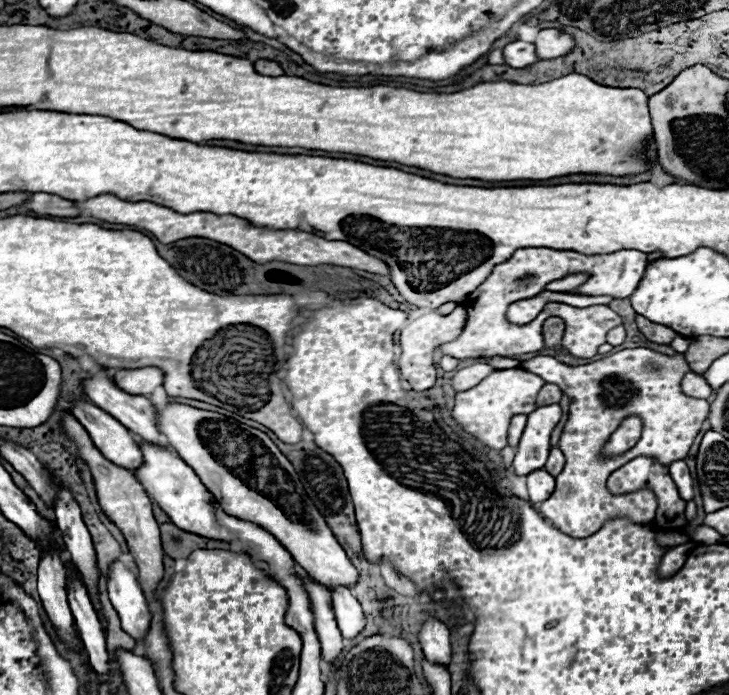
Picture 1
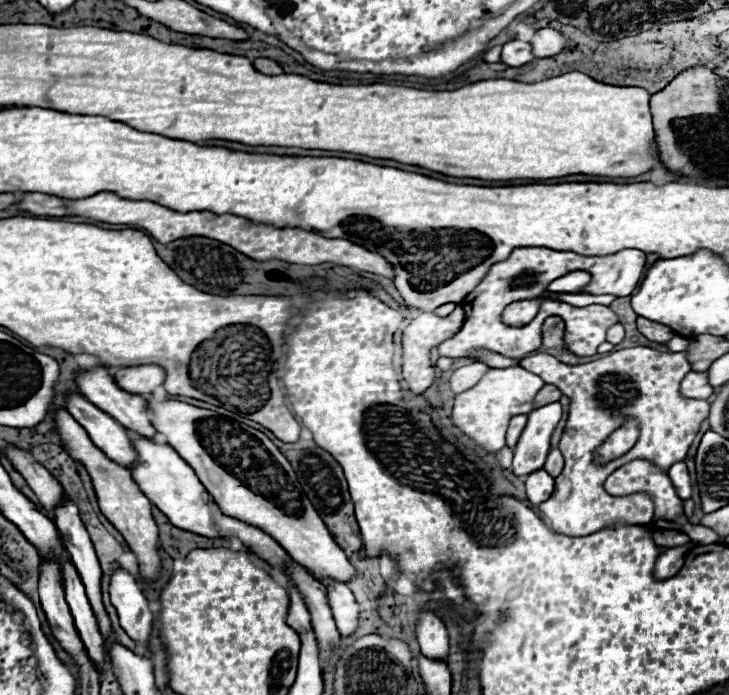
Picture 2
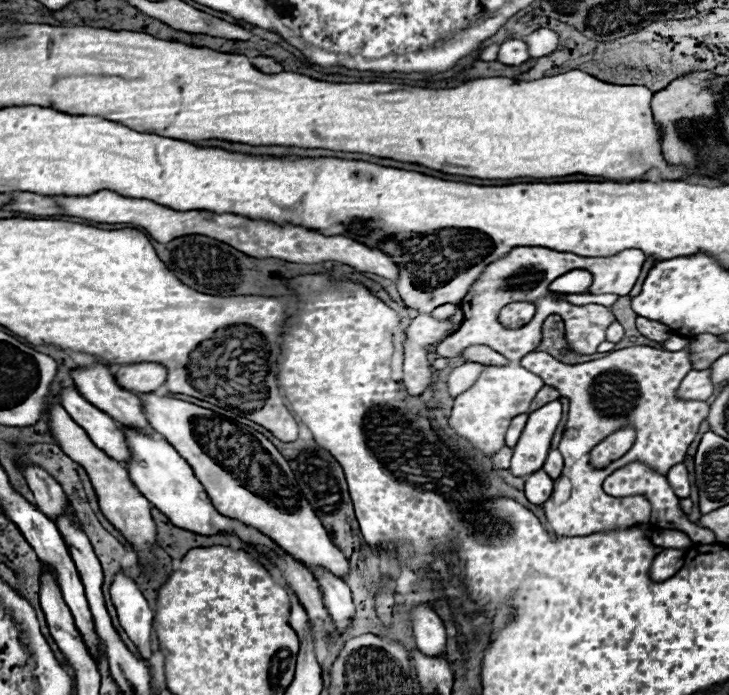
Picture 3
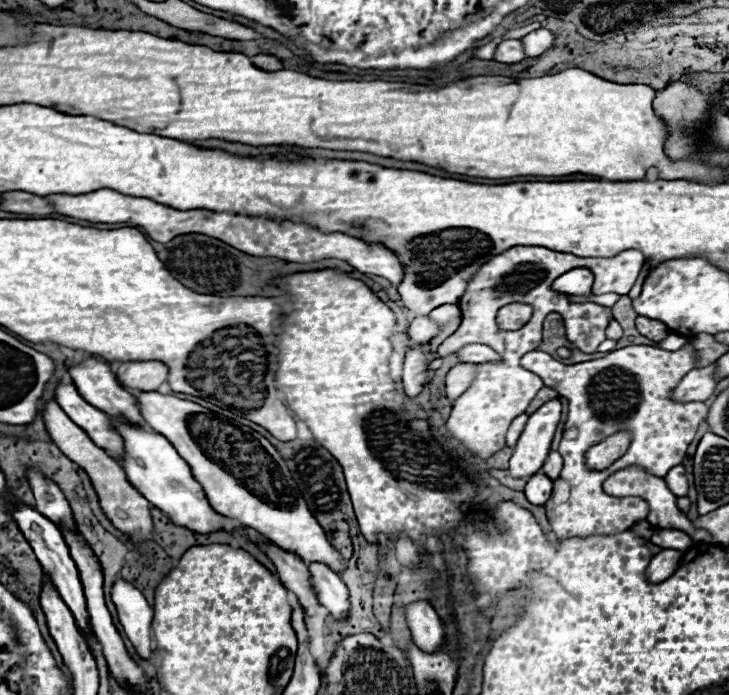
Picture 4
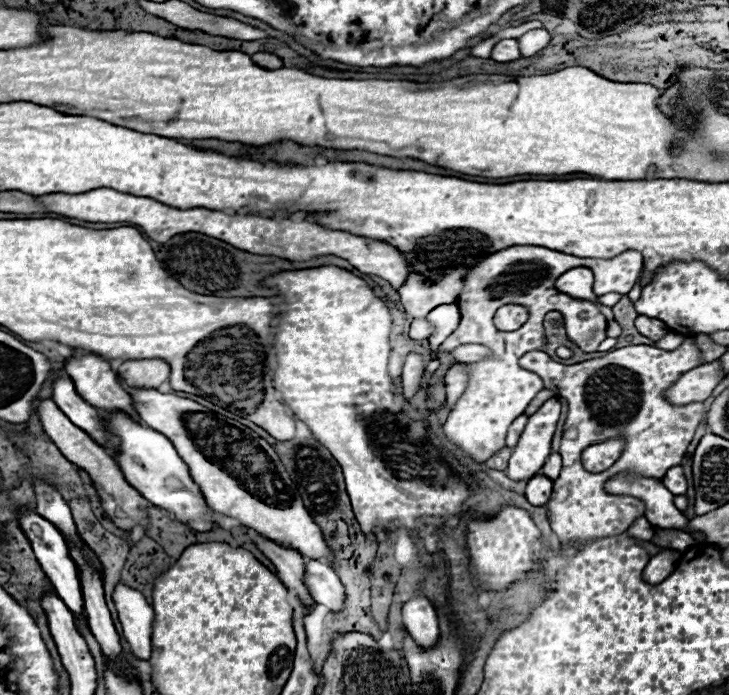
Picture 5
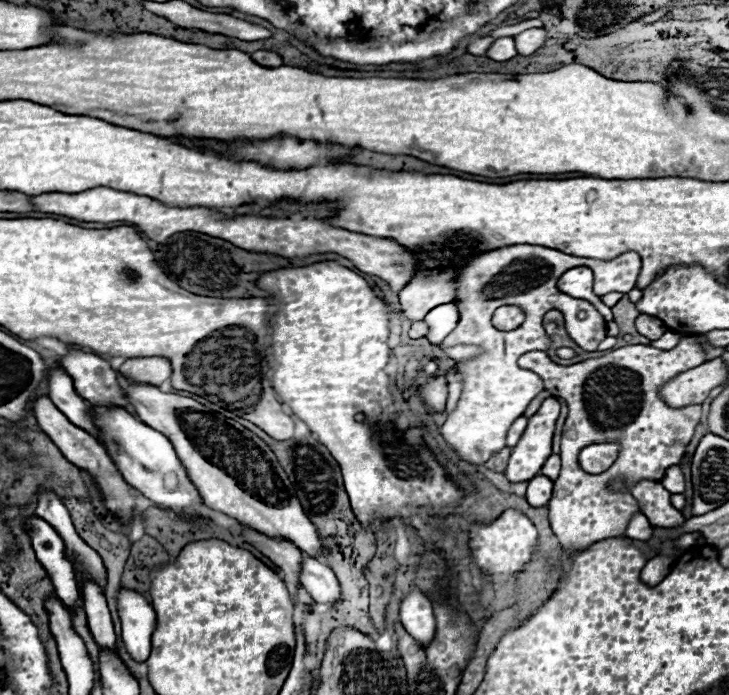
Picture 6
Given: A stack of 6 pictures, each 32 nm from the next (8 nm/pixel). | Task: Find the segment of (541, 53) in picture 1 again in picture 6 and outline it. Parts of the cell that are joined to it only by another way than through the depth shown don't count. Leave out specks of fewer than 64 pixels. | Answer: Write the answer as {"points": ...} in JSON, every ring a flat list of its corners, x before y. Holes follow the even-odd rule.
{"points":[[532,28,532,30,526,30,518,36,514,36,518,54,534,54,536,50,540,50,540,46,544,46,546,38,548,36,546,36,544,28]]}

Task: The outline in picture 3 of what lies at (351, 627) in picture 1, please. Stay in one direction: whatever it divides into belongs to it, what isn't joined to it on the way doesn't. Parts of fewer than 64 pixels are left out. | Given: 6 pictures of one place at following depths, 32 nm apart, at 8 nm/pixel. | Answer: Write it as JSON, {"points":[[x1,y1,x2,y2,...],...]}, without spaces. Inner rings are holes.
{"points":[[312,570,316,580,320,582,320,588,324,592,324,604,328,606,332,620,336,622,338,630,344,632,352,626,352,618,356,614,356,606,352,602,350,588,346,586,344,580,324,572,324,570]]}

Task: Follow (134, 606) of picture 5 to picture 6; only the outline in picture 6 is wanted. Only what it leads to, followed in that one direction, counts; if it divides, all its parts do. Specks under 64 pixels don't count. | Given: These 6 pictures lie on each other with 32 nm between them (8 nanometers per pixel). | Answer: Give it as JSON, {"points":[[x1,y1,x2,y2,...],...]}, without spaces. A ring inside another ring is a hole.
{"points":[[120,586,118,590,118,612,122,620,122,640,128,654,136,662,144,662,150,656,150,636,154,632,156,614,154,608,146,602,136,590]]}

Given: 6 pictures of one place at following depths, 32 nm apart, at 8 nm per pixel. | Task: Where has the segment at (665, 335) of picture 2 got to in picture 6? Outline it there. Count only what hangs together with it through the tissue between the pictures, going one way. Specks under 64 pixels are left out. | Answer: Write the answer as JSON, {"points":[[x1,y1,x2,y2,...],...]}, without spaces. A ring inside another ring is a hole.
{"points":[[640,314,636,318,636,328,640,334,644,334,650,340,658,340,664,332,668,332,664,322,660,322,658,318,652,318,652,316,644,316,644,314]]}

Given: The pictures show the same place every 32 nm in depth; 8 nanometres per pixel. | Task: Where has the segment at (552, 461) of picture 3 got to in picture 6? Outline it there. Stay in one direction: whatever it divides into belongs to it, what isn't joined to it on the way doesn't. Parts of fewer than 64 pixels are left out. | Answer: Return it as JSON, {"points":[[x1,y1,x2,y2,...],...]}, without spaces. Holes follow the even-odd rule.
{"points":[[552,454,552,456,546,460,546,464,542,466,540,474,548,476,550,480,556,480,556,478,558,478,558,472,560,472,560,456,558,456,558,454]]}

